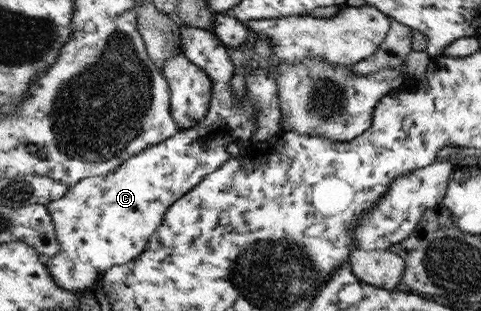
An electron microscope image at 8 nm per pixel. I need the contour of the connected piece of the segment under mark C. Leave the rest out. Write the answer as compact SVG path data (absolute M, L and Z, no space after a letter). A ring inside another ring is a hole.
M182 24L182 38L185 40L186 55L194 64L209 73L213 80L213 97L209 114L197 127L184 130L166 140L165 143L149 147L133 159L126 160L117 171L106 176L96 176L83 179L77 186L70 187L70 193L49 205L51 216L56 222L56 231L62 243L62 251L47 259L51 274L58 283L71 292L100 286L103 275L116 266L132 263L138 259L149 247L150 241L159 234L158 228L163 226L170 208L187 196L195 186L202 182L207 175L218 170L230 158L225 149L231 142L251 140L258 130L258 114L251 104L249 97L236 98L231 92L231 79L234 75L234 63L230 56L230 49L208 29L195 28Z

